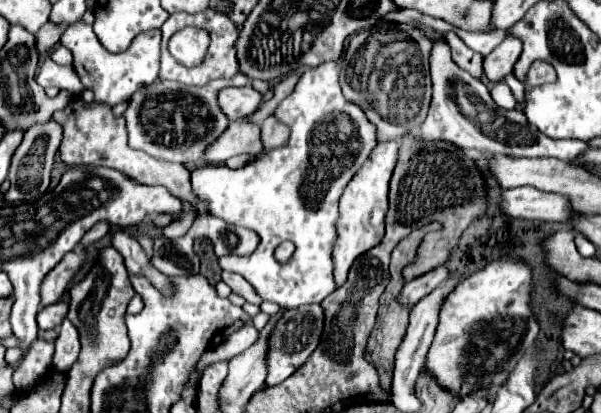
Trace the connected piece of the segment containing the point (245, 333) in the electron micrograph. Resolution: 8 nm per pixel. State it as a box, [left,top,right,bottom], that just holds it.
[197,326,257,372]

